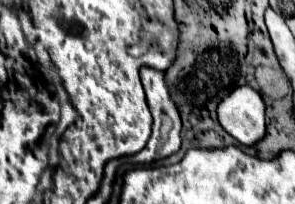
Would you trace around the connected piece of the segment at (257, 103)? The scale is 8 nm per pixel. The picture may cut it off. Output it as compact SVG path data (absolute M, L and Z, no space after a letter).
M236 87L218 105L220 125L242 145L254 145L264 137L266 105L252 87Z

